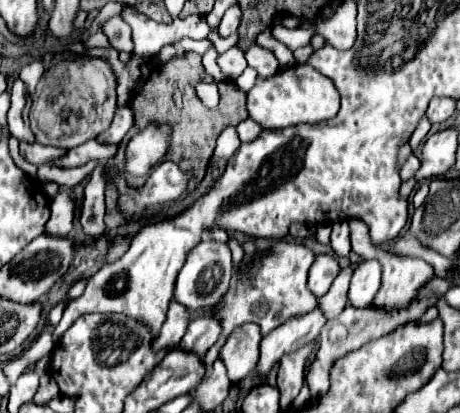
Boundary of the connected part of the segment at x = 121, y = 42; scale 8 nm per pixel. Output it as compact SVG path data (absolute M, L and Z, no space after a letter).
M111 18L109 22L103 24L103 32L111 38L111 46L115 50L123 50L123 52L131 52L133 50L133 42L131 42L131 28L119 18Z

